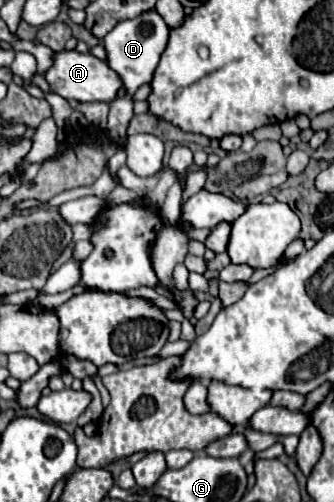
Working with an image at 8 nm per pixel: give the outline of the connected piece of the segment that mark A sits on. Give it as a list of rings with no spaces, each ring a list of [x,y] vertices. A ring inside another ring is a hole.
[[[75,49],[67,51],[57,51],[53,55],[53,65],[45,71],[43,75],[51,87],[51,93],[57,93],[67,99],[77,99],[77,101],[105,101],[111,103],[117,97],[117,89],[123,85],[119,75],[109,69],[109,65],[91,53],[79,53]]]

